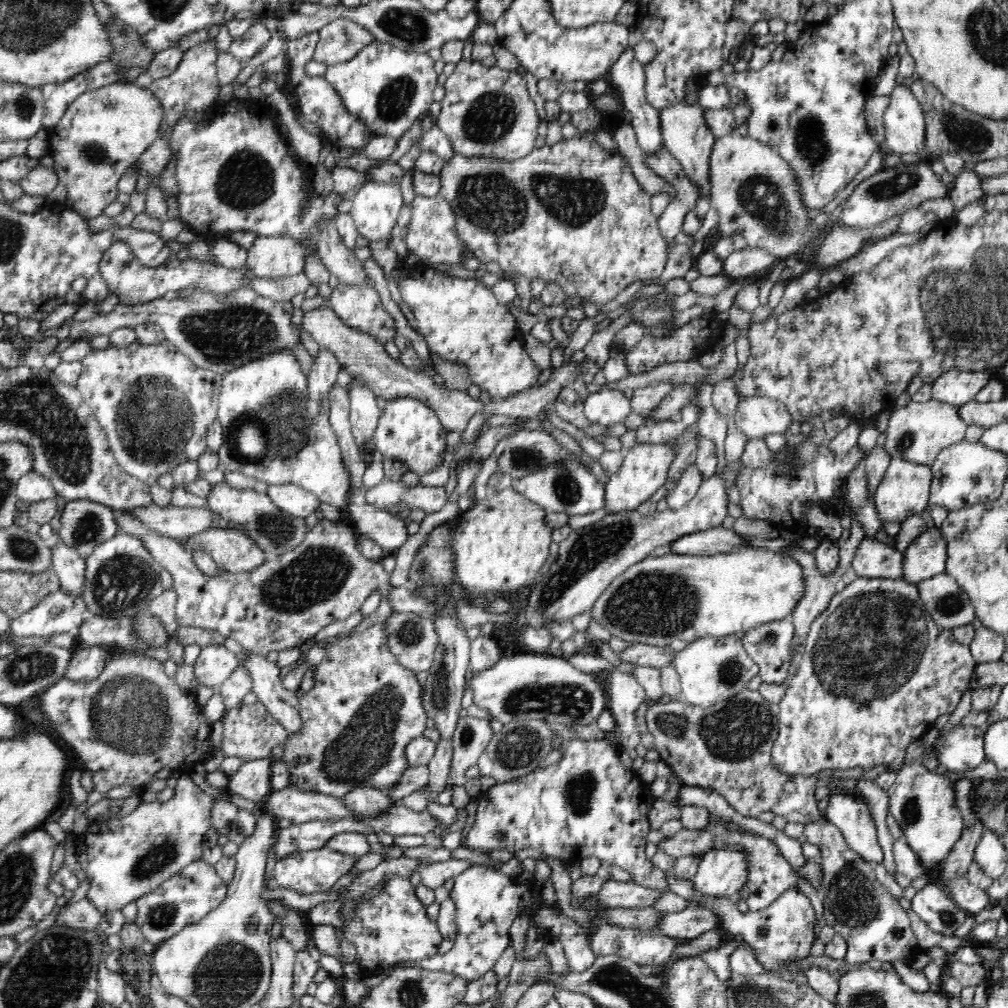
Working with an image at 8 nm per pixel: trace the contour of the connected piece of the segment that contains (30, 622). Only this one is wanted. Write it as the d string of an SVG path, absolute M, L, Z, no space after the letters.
M62 590L46 594L38 606L22 614L20 618L11 620L9 631L15 636L60 635L69 633L78 634L82 622L82 614L86 611L86 602L81 596L67 594Z

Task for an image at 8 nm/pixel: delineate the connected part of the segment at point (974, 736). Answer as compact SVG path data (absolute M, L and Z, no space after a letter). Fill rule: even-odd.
M961 725L946 736L938 758L954 773L972 770L984 762L984 730Z

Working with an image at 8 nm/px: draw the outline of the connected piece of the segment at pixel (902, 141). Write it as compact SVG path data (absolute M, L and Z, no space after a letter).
M897 84L891 93L890 105L884 112L885 149L898 155L924 154L926 122L921 103L914 97L912 90L903 84Z

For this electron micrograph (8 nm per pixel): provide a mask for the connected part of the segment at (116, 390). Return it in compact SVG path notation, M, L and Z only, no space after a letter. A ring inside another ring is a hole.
M166 339L154 345L133 343L123 348L88 348L87 356L80 361L81 372L75 386L105 430L110 450L122 470L152 485L161 474L170 473L174 465L196 461L207 450L206 431L217 418L224 374L197 367Z

